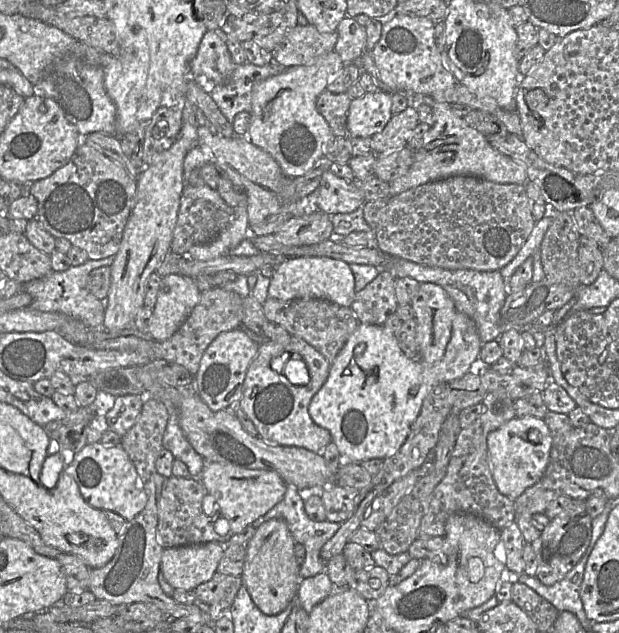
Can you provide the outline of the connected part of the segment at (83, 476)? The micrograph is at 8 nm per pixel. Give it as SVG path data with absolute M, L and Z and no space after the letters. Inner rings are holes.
M96 442L86 444L69 466L64 466L77 483L84 500L94 508L116 512L127 521L134 519L146 506L147 494L135 465L121 445Z

